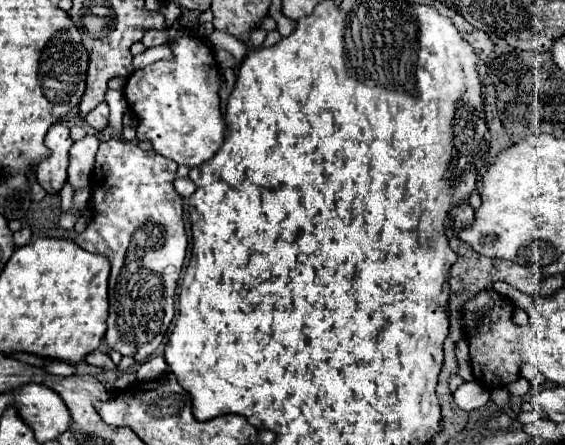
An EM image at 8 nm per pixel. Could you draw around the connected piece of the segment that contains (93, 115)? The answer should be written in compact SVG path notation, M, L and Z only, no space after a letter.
M102 101L98 107L94 107L88 115L86 115L86 123L94 129L102 129L106 127L106 119L108 119L108 103Z

